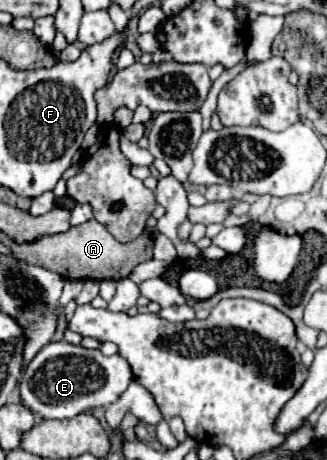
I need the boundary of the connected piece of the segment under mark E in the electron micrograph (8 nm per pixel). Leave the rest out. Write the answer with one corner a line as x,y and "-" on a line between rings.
51,341
29,363
21,377
19,393
23,405
43,419
65,419
95,407
111,405
125,393
131,381
133,373
121,355
107,357
99,349
87,349
67,341

